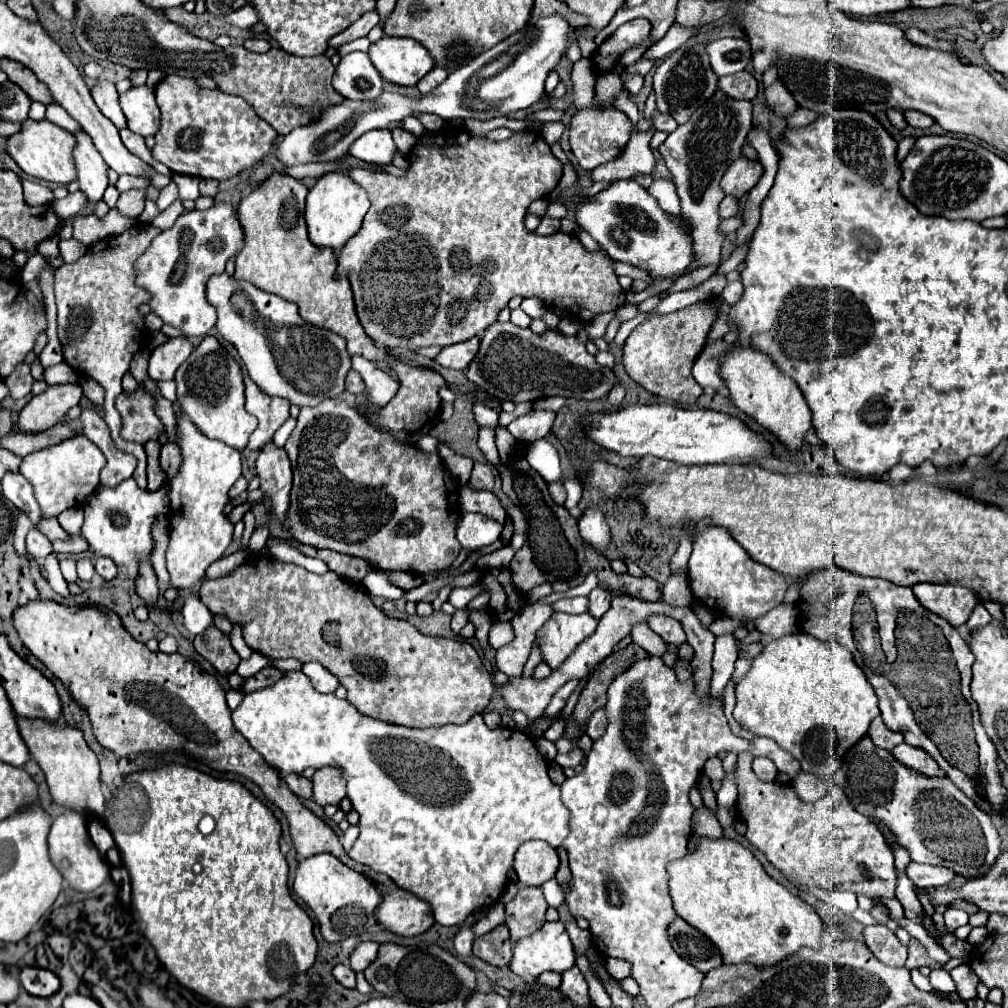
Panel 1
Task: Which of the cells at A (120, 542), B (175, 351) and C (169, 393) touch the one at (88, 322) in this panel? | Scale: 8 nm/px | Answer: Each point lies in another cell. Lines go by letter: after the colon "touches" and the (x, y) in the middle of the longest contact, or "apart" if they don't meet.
A: touches (137, 484)
B: touches (147, 368)
C: touches (161, 394)

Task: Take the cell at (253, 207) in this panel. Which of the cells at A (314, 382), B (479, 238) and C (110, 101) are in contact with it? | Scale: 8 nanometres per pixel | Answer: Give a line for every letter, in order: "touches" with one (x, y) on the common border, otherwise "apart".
A: touches (297, 311)
B: touches (354, 305)
C: apart

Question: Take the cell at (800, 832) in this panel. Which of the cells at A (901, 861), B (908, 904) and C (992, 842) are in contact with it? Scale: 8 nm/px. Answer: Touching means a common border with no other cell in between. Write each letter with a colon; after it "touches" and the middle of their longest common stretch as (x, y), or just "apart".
A: touches (893, 856)
B: touches (896, 883)
C: touches (827, 794)

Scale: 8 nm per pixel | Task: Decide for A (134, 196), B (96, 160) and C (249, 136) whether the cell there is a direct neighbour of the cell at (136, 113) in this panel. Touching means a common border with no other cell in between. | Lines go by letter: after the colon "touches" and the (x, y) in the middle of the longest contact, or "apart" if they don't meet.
A: apart
B: apart
C: touches (159, 109)

